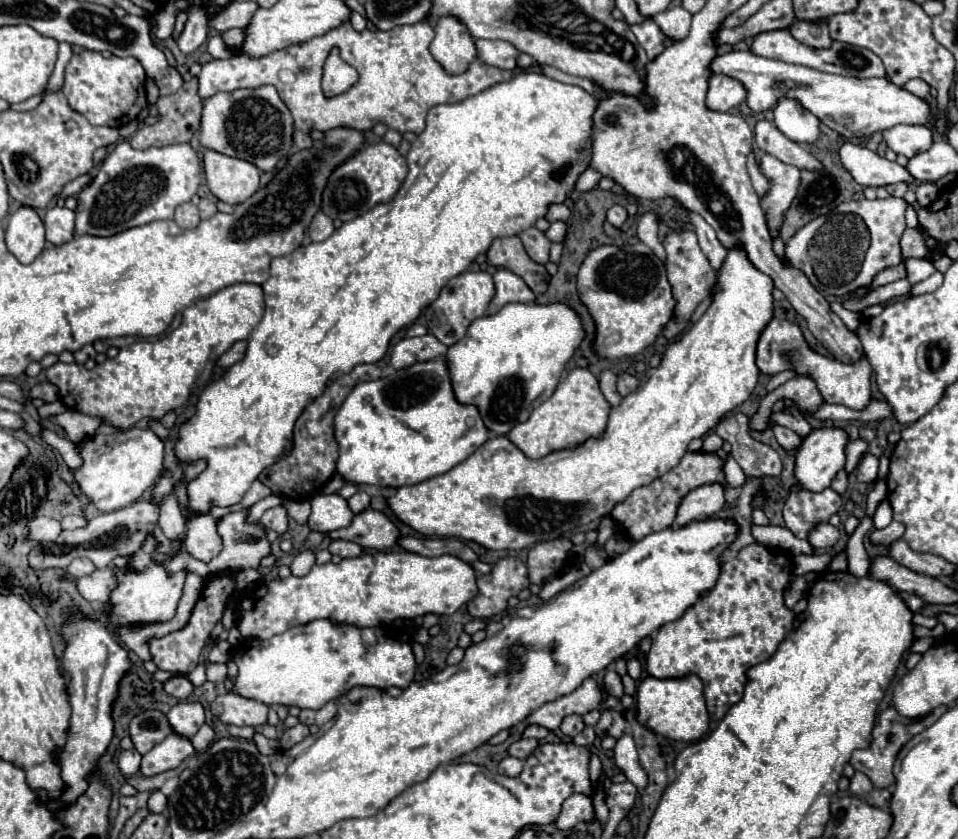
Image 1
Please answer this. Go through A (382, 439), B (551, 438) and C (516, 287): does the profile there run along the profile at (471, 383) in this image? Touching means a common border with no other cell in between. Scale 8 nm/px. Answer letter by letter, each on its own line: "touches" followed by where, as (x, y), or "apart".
A: touches (460, 402)
B: touches (524, 421)
C: touches (517, 302)

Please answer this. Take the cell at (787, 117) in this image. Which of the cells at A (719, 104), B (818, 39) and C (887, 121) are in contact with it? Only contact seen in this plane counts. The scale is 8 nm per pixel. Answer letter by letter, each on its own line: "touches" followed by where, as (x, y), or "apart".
A: apart
B: apart
C: touches (800, 104)

